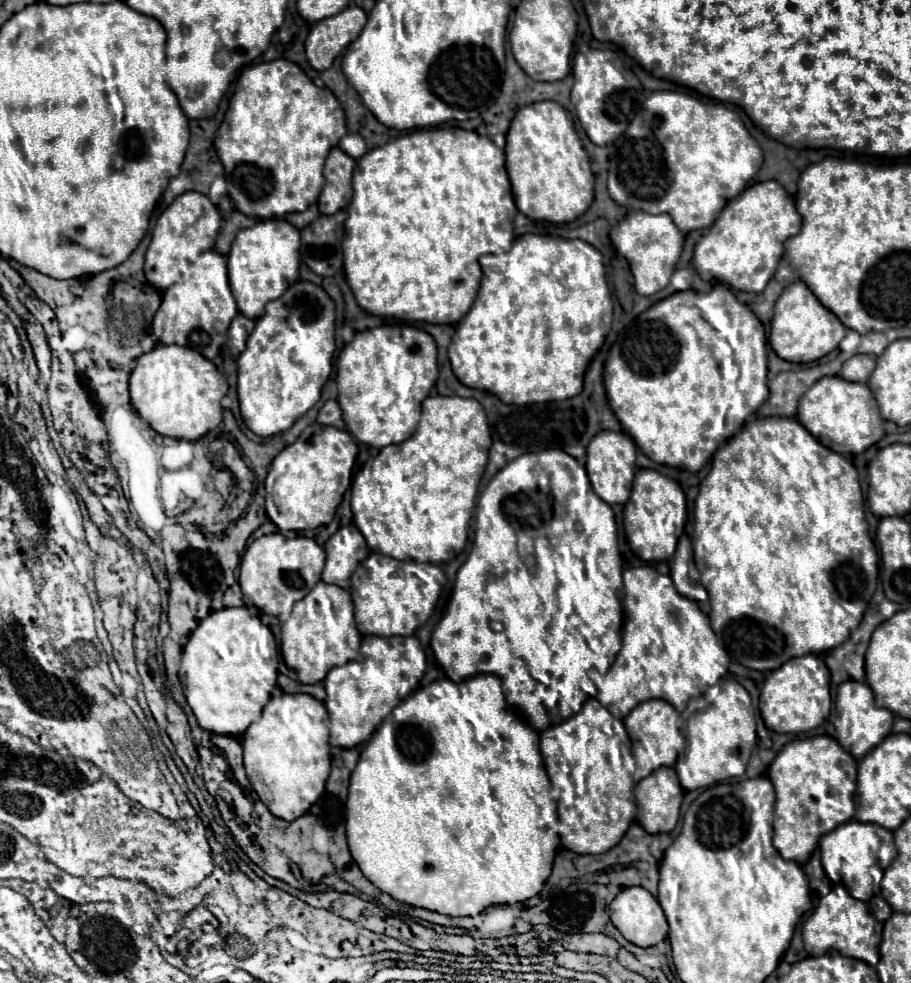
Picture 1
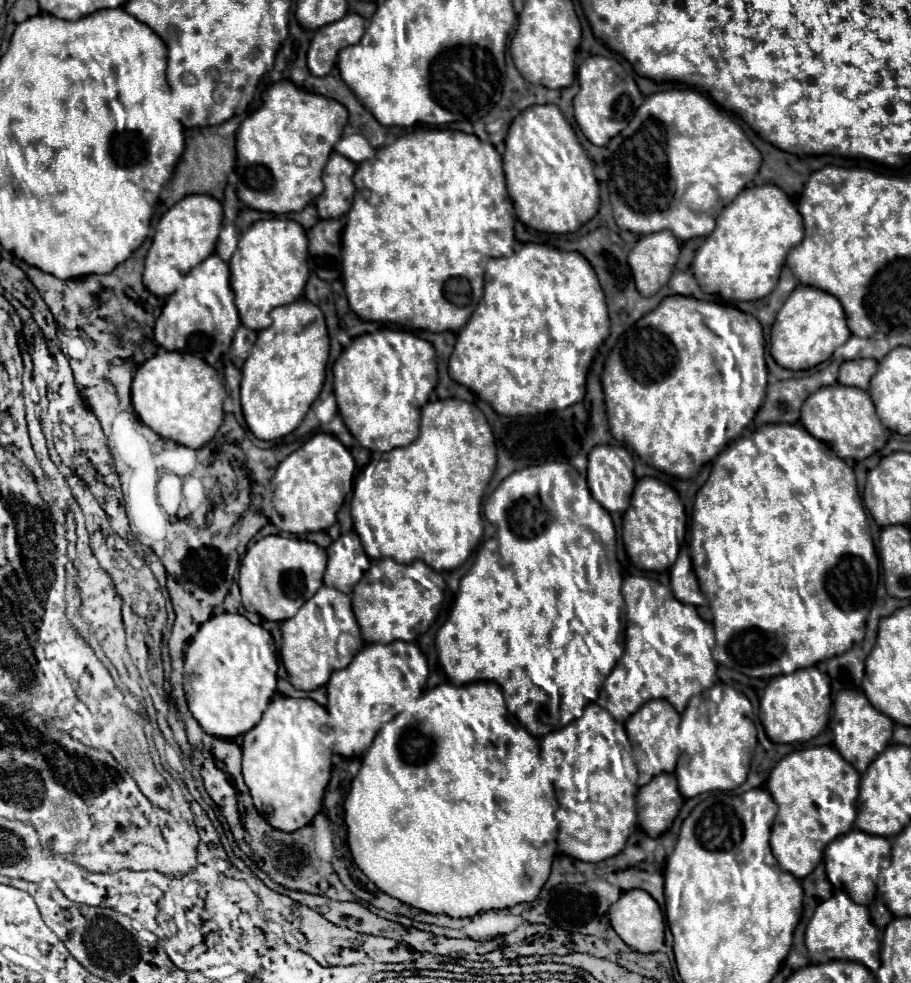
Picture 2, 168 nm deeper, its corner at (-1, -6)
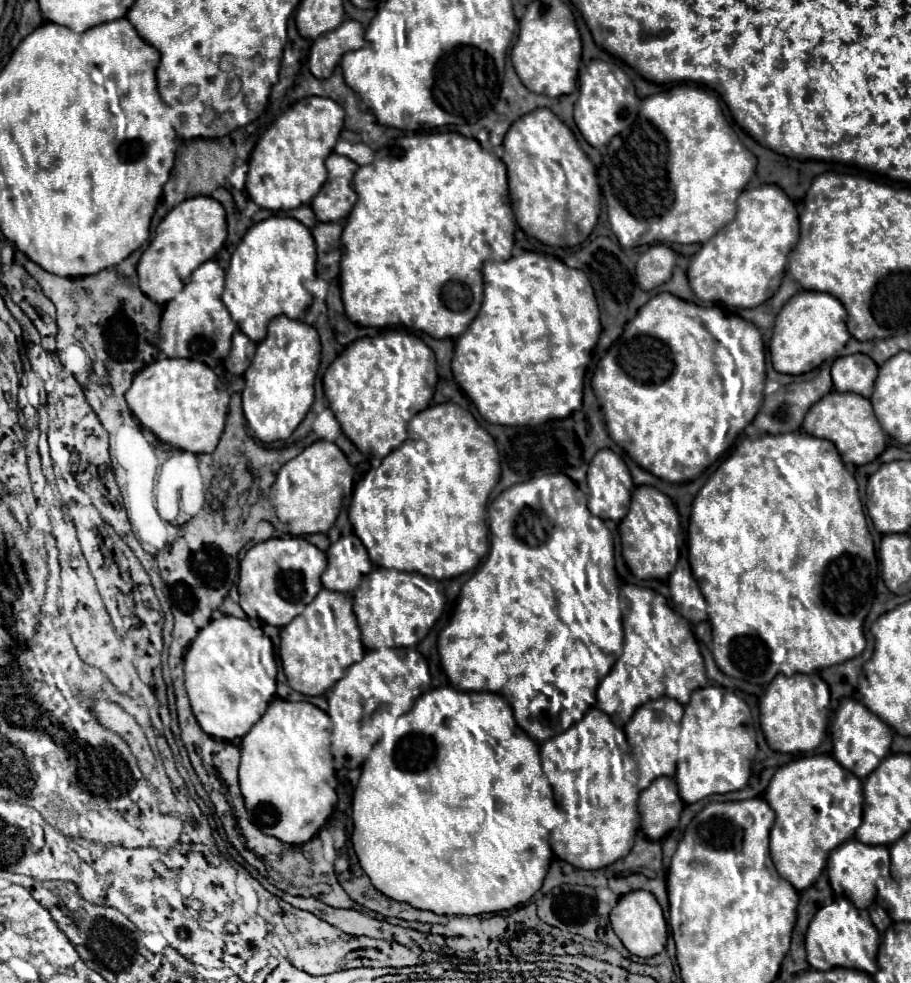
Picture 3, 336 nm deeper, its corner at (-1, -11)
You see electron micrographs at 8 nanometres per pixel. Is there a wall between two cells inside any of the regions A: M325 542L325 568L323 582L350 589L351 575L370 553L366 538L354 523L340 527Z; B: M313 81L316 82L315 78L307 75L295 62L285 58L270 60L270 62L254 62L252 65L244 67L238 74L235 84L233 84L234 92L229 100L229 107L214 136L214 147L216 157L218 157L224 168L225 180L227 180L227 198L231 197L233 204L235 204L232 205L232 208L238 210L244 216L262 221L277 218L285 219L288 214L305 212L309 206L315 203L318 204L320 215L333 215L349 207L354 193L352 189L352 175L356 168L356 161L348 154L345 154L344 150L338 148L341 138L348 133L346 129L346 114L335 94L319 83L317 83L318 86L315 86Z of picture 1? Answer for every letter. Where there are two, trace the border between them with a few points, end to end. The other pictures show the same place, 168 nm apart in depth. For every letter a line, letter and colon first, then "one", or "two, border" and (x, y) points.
A: one
B: two, border (337, 147), (334, 147), (326, 155), (322, 171), (325, 180), (319, 192), (317, 202)

